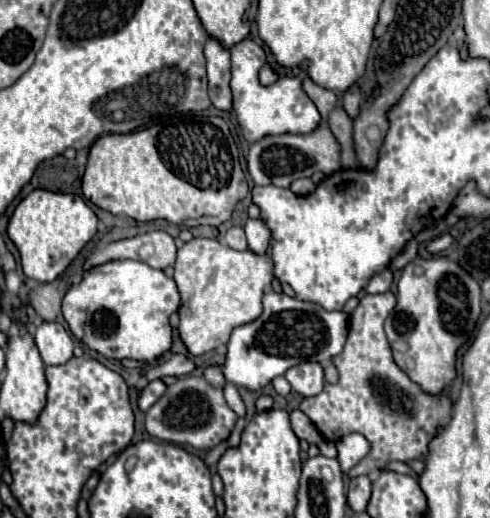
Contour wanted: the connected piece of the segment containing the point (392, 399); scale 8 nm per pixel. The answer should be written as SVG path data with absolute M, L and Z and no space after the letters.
M391 292L367 294L351 312L351 330L341 354L333 358L339 372L337 384L325 384L319 396L305 398L301 412L315 424L327 440L337 440L341 434L359 432L371 442L371 452L365 462L349 470L349 478L373 474L391 460L425 458L427 444L435 438L437 426L445 426L451 416L451 388L441 394L427 394L415 384L393 360L389 342L383 332L383 322L395 306Z

